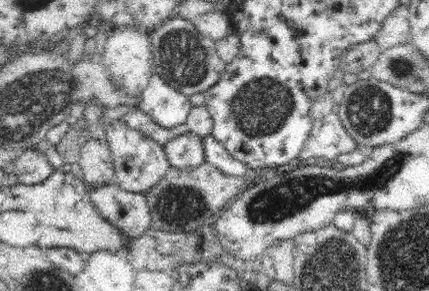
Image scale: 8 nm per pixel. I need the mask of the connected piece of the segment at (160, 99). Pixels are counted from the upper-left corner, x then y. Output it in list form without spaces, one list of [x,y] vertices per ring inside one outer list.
[[[153,73],[141,93],[138,104],[139,108],[151,115],[158,125],[172,128],[186,123],[194,101]]]

